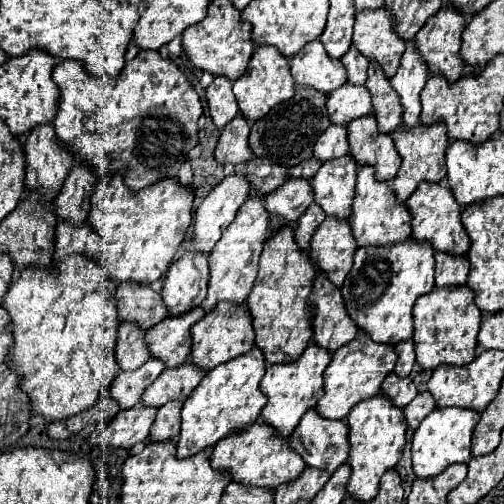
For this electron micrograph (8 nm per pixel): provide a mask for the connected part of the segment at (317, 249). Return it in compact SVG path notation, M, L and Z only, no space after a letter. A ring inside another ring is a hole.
M327 217L311 239L313 261L339 287L351 269L355 249L357 245L353 245L349 219L333 221L333 217Z

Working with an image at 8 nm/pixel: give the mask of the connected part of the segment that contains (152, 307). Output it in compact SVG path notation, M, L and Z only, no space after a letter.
M119 283L115 297L121 321L137 321L143 329L149 329L167 317L161 295L149 285Z

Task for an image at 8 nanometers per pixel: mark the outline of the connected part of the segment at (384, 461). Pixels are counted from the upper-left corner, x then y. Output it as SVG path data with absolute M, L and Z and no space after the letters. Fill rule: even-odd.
M375 395L371 399L359 401L347 415L347 423L349 423L349 443L351 443L351 453L349 453L351 479L347 491L351 497L367 503L377 495L381 475L387 469L393 469L401 459L407 441L407 421L403 409L393 407L389 397Z

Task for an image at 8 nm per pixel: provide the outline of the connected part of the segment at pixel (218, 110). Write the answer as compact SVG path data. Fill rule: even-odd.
M215 77L207 87L207 103L213 123L221 129L225 127L237 113L237 101L233 97L233 83L227 77Z

